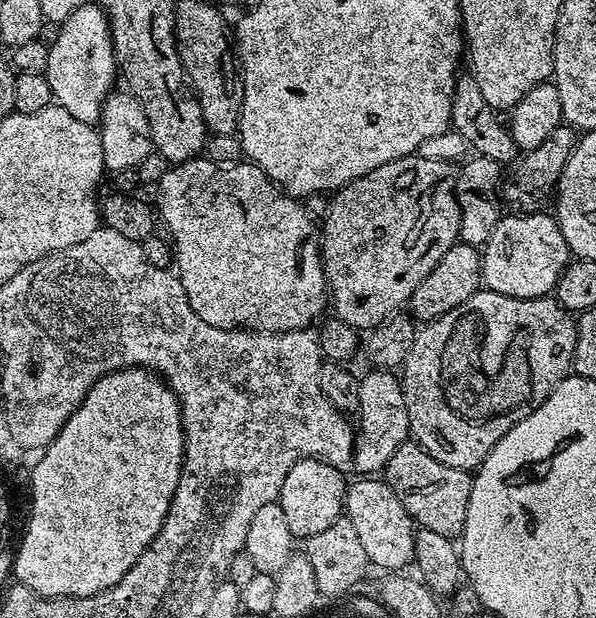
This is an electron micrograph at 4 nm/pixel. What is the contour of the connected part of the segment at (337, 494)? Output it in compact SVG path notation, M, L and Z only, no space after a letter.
M302 457L293 467L289 467L289 475L285 475L285 483L281 483L279 506L285 511L285 520L291 536L306 539L325 531L329 523L333 523L344 512L347 500L348 482L338 468L318 457Z

